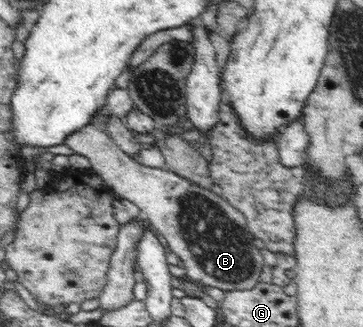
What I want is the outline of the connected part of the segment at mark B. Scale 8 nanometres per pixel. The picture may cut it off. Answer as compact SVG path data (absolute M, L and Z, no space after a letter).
M94 123L85 125L81 130L69 135L65 143L74 153L89 159L93 169L100 178L111 187L116 197L131 201L141 210L140 216L153 224L161 233L161 240L170 247L183 261L187 273L185 278L194 283L202 283L210 287L218 287L223 291L253 289L260 282L263 256L255 244L254 235L247 227L246 216L238 211L221 195L211 189L204 188L164 168L145 167L137 163L135 158L125 153L109 134Z

